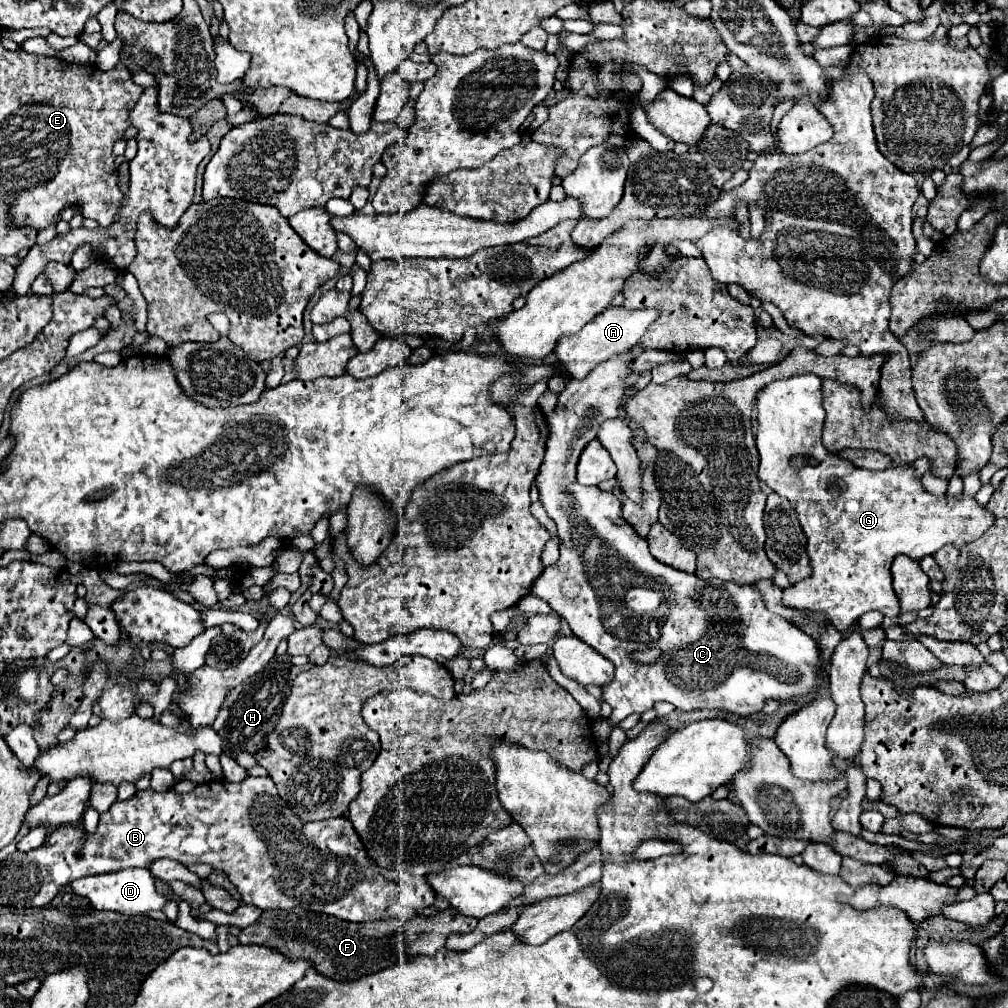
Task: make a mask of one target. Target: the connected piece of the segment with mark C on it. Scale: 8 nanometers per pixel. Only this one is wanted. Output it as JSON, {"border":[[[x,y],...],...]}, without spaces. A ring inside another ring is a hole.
{"border":[[[627,352],[627,354],[621,354],[621,356],[615,356],[603,364],[599,364],[587,378],[583,380],[569,380],[567,388],[559,394],[559,402],[553,410],[553,414],[547,414],[547,426],[549,426],[549,440],[547,440],[547,452],[545,452],[545,458],[543,458],[543,464],[539,468],[539,476],[537,476],[537,488],[539,488],[539,500],[543,502],[549,518],[555,520],[557,524],[557,530],[559,530],[559,540],[561,540],[561,556],[555,564],[547,566],[541,574],[541,578],[537,578],[537,582],[533,584],[533,594],[539,596],[541,600],[545,600],[553,610],[557,610],[557,614],[569,622],[571,626],[571,632],[581,638],[583,642],[587,642],[591,648],[595,648],[599,654],[603,654],[607,660],[611,660],[615,664],[615,678],[613,682],[605,684],[601,690],[601,702],[609,704],[613,708],[611,716],[607,718],[611,728],[615,728],[623,718],[627,718],[629,714],[643,714],[645,710],[653,708],[657,702],[669,702],[673,704],[675,708],[679,710],[697,710],[697,708],[709,708],[709,710],[725,710],[725,712],[731,712],[731,714],[737,714],[737,716],[751,716],[751,714],[757,714],[761,712],[763,704],[773,698],[773,700],[787,700],[787,702],[793,702],[793,698],[797,696],[809,696],[809,690],[813,692],[813,686],[817,684],[817,672],[821,670],[821,660],[819,660],[819,650],[817,650],[817,644],[813,638],[809,638],[805,632],[801,632],[797,626],[791,626],[785,618],[769,612],[765,606],[763,606],[763,600],[761,600],[761,594],[751,586],[739,586],[735,582],[725,582],[725,580],[719,580],[719,578],[711,578],[711,580],[703,580],[695,574],[685,574],[683,570],[677,570],[677,568],[671,568],[671,566],[665,566],[661,564],[659,560],[655,560],[647,548],[647,540],[641,538],[623,518],[621,518],[621,502],[619,498],[613,494],[613,492],[603,492],[599,490],[597,486],[581,486],[579,482],[575,482],[575,466],[577,466],[577,460],[579,460],[579,454],[581,450],[589,444],[589,440],[593,440],[597,436],[597,428],[599,424],[605,420],[605,418],[617,418],[619,412],[621,412],[621,406],[623,406],[623,396],[625,396],[625,378],[631,374],[631,364],[633,360],[633,354]],[[657,610],[663,610],[665,612],[665,618],[655,618],[655,612]],[[631,614],[639,620],[637,624],[631,624]],[[649,646],[653,648],[659,648],[661,650],[661,658],[657,662],[651,662],[651,664],[641,664],[641,662],[633,662],[633,652],[637,650],[647,650]]]}

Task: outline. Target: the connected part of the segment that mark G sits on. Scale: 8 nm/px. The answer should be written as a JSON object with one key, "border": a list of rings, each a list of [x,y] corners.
{"border":[[[801,374],[801,376],[793,376],[787,380],[777,380],[771,382],[769,386],[765,386],[759,394],[757,394],[757,434],[755,434],[755,442],[757,442],[757,450],[759,450],[759,478],[779,496],[787,498],[793,506],[793,510],[799,516],[799,524],[807,536],[807,554],[809,554],[809,562],[811,562],[811,576],[791,584],[783,590],[783,604],[785,606],[793,606],[799,610],[815,610],[815,612],[825,612],[827,618],[831,620],[831,624],[837,630],[849,630],[851,624],[855,624],[865,612],[869,610],[879,610],[883,616],[899,616],[899,600],[895,596],[895,590],[891,586],[891,564],[895,560],[895,556],[899,554],[907,554],[913,560],[921,560],[925,556],[935,554],[939,548],[943,548],[945,544],[955,544],[955,546],[963,546],[965,542],[971,542],[975,538],[979,538],[995,520],[993,512],[989,512],[985,506],[981,506],[973,496],[961,494],[961,496],[951,496],[951,494],[931,494],[925,490],[921,478],[917,478],[913,466],[895,466],[895,468],[887,468],[883,472],[873,472],[873,470],[863,470],[863,468],[855,468],[849,460],[831,454],[823,442],[821,442],[821,430],[823,430],[823,420],[825,420],[825,410],[823,410],[823,390],[821,390],[821,378],[817,378],[815,374]]]}

